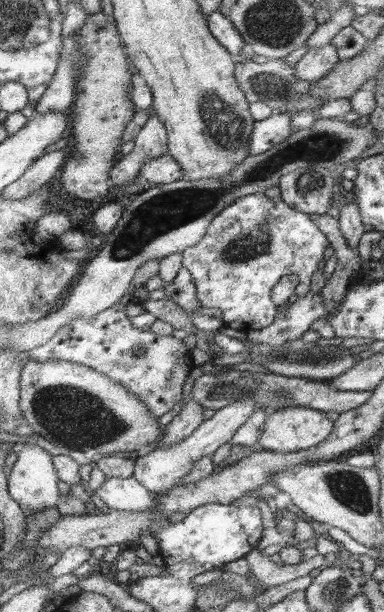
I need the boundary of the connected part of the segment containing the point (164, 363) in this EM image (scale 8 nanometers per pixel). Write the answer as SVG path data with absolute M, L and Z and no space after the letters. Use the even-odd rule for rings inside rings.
M123 300L96 316L71 320L65 326L59 328L57 334L49 342L34 348L34 350L29 350L28 355L32 357L31 360L38 362L64 360L103 372L111 379L122 383L131 393L134 393L141 401L147 404L153 415L160 418L168 410L172 410L174 404L184 396L184 380L186 380L188 372L192 370L190 352L188 352L188 346L182 342L182 339L178 339L173 335L161 336L154 334L152 331L134 328L132 323L130 323L130 318L126 315L126 311L124 311L126 305L127 300ZM136 345L144 345L146 347L144 356L136 356L134 354L133 348Z

